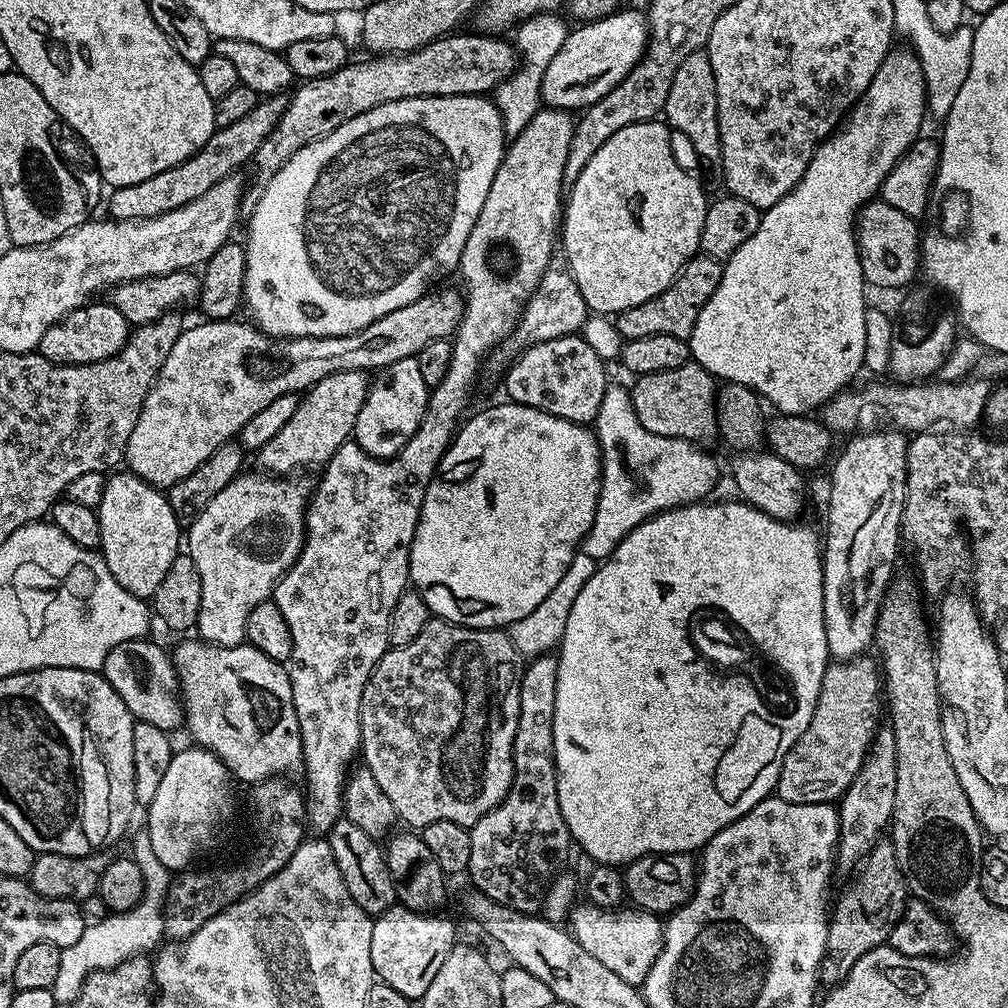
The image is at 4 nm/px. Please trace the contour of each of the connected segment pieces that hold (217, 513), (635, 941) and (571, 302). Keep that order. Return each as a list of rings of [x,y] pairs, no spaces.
[[[241,474],[234,477],[222,491],[218,494],[214,494],[214,498],[210,498],[210,502],[194,517],[186,528],[186,552],[187,555],[194,558],[194,566],[198,566],[198,575],[202,577],[202,606],[198,614],[198,622],[196,623],[195,631],[198,633],[199,639],[203,640],[205,644],[217,644],[218,646],[233,648],[235,644],[245,643],[244,631],[246,630],[246,618],[250,618],[250,610],[254,610],[254,606],[258,606],[258,602],[262,602],[271,597],[272,590],[276,587],[277,580],[279,580],[280,577],[283,576],[284,571],[296,561],[304,545],[308,501],[310,499],[309,485],[307,488],[302,481],[296,480],[300,478],[281,478],[271,474],[259,475],[260,476],[247,476],[247,474]]]
[[[580,902],[570,913],[572,937],[588,951],[602,966],[607,966],[627,984],[643,985],[650,966],[654,964],[664,945],[664,926],[655,912],[637,910],[632,906],[621,906],[615,910],[605,910],[595,904]]]
[[[556,267],[547,268],[532,297],[524,301],[524,307],[520,310],[520,319],[516,321],[510,337],[510,343],[516,347],[516,350],[529,348],[531,344],[538,342],[579,333],[588,320],[590,313],[582,298],[582,290],[578,290],[578,282],[574,282],[567,267]]]

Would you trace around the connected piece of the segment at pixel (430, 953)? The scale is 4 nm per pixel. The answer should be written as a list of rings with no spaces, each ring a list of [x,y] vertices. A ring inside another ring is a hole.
[[[394,906],[383,916],[375,917],[370,934],[370,962],[375,979],[394,986],[408,1000],[419,1002],[457,939],[455,926],[440,915],[444,914],[411,912],[406,907]]]

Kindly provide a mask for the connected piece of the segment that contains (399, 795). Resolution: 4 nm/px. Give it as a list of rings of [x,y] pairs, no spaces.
[[[433,619],[410,642],[401,648],[389,647],[384,657],[374,666],[370,678],[366,682],[366,690],[362,690],[362,706],[360,707],[360,747],[362,749],[363,767],[374,774],[378,786],[382,786],[386,798],[390,798],[397,817],[404,820],[405,825],[416,830],[423,830],[430,822],[458,822],[458,826],[471,830],[478,821],[490,810],[494,810],[506,798],[512,785],[514,764],[512,751],[514,750],[514,734],[518,730],[518,690],[520,689],[520,674],[522,671],[522,657],[517,652],[514,642],[507,631],[499,628],[467,628],[461,624],[450,624],[446,620]]]

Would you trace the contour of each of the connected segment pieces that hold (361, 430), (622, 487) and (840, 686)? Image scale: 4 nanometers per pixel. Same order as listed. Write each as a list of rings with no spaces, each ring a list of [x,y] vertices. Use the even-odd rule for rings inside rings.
[[[415,356],[402,358],[402,362],[394,362],[390,366],[379,369],[371,381],[366,400],[356,415],[356,431],[354,443],[366,454],[376,456],[380,460],[389,460],[398,455],[402,446],[414,438],[420,429],[420,423],[428,409],[428,393],[430,389],[422,382],[422,370],[418,370]]]
[[[616,382],[609,383],[606,394],[602,398],[602,406],[594,421],[596,440],[600,443],[600,497],[594,510],[594,522],[584,536],[582,550],[590,554],[598,562],[607,560],[609,554],[637,528],[659,512],[667,512],[670,508],[681,508],[683,504],[698,504],[709,499],[708,496],[716,488],[720,480],[720,464],[708,452],[703,452],[699,443],[690,440],[670,438],[662,434],[650,434],[642,422],[638,422],[638,414],[634,414],[632,394],[627,387]]]
[[[855,658],[829,663],[822,678],[822,690],[810,718],[810,726],[794,742],[782,762],[775,795],[787,804],[832,804],[839,801],[844,791],[854,782],[854,774],[862,766],[872,737],[876,734],[880,712],[882,716],[882,678],[875,659]]]

